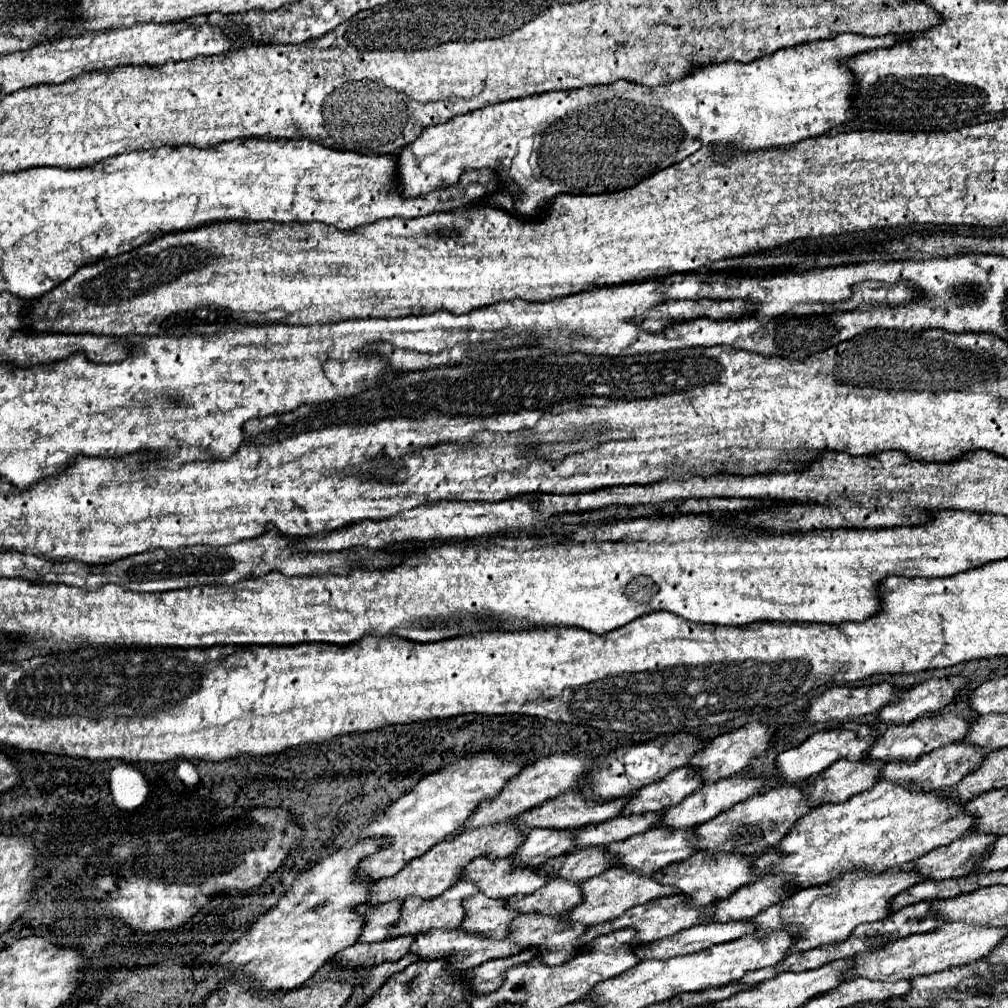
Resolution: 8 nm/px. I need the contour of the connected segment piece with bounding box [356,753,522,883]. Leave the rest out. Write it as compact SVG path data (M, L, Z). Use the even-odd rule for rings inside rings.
M480 753L480 755L466 755L456 763L444 767L442 771L422 777L420 783L410 793L402 795L396 803L392 803L386 809L382 817L374 819L360 831L360 839L370 839L370 837L384 839L386 847L380 847L374 855L366 857L364 863L358 865L356 881L374 883L384 877L396 875L406 863L424 855L446 835L450 835L454 829L464 825L464 821L476 809L476 805L482 799L490 799L498 795L504 783L512 775L520 773L520 769L522 769L520 763L504 761L500 755Z

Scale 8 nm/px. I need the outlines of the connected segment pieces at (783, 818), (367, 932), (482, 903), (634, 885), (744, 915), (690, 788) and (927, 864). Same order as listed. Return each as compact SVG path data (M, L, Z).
M796 785L770 789L768 793L754 795L752 799L746 799L744 803L732 807L732 811L724 811L724 815L716 815L716 819L694 827L696 835L700 835L696 851L708 851L710 855L720 851L732 851L736 855L760 855L766 847L776 845L794 827L794 823L810 811L812 809L806 803L806 795Z
M390 901L380 907L370 907L370 905L356 905L356 913L364 915L364 927L360 933L360 943L376 943L384 941L388 931L394 927L396 919L400 917L400 903Z
M480 893L464 899L464 911L466 915L460 923L460 929L490 939L506 939L506 929L518 913L508 909L504 901L488 899Z
M610 867L608 871L604 871L604 875L598 875L598 877L592 877L588 881L580 883L580 893L582 893L582 903L572 907L566 913L566 917L576 921L576 923L582 923L586 927L598 925L598 923L604 923L604 921L612 921L614 917L622 915L624 911L628 911L634 905L648 903L648 901L652 901L656 897L672 895L670 887L660 885L650 875L634 873L634 871L624 869L624 867Z
M776 875L760 877L740 887L740 891L730 895L728 899L716 901L716 915L712 915L712 921L724 923L724 921L750 919L760 911L764 911L766 907L786 899L788 895L792 893L784 891L782 879L778 879Z
M688 767L674 769L668 773L662 781L656 781L652 785L646 785L636 791L632 797L632 803L624 807L622 815L638 815L638 813L660 813L676 803L680 803L684 797L694 793L702 785L700 775Z
M968 833L946 847L938 847L916 861L910 863L912 871L918 871L924 879L944 881L964 877L968 871L968 861L976 863L980 855L988 851L988 847L996 841L996 835L982 835L982 833Z

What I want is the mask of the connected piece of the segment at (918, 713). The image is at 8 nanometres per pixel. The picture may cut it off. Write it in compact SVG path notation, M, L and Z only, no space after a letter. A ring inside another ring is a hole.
M964 677L928 679L908 691L902 691L898 701L884 705L878 711L878 721L884 725L908 725L926 713L934 713L946 707L964 685Z

